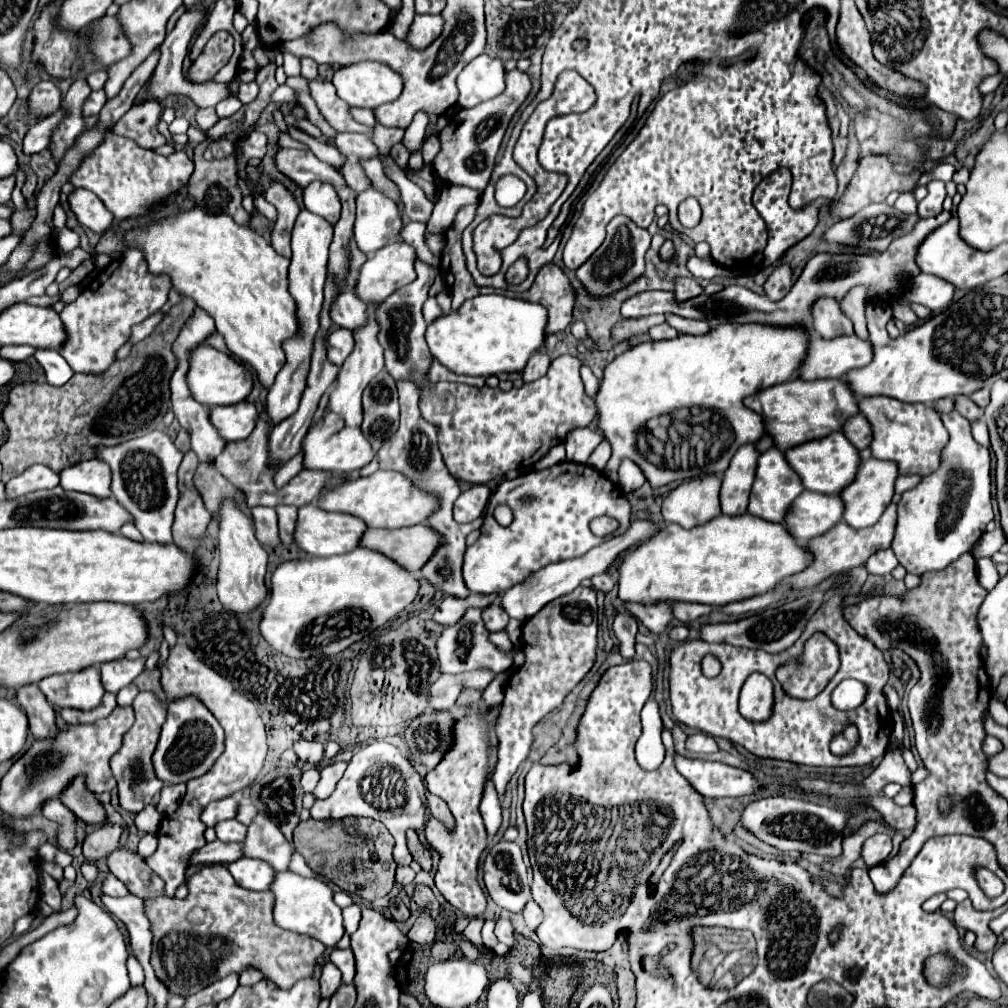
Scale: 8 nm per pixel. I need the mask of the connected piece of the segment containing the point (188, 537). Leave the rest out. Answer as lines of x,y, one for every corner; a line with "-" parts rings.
187,452
179,466
179,502
173,522
173,544
189,554
195,552
197,542
205,534
211,520
211,512
205,508
203,498
193,484
197,466
197,456
193,452

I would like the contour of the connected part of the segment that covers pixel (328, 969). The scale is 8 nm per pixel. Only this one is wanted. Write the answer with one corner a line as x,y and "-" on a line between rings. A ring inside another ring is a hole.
327,962
321,970
321,998
331,998
335,990
341,986
341,972
331,962

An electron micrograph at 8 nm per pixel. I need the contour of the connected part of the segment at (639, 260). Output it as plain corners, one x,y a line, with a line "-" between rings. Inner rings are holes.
619,214
607,224
607,238
599,246
599,250
581,268
577,268
577,278
591,294
597,296
611,294
643,274
645,252
649,250
649,244
651,244
651,234
645,228
639,228
631,218

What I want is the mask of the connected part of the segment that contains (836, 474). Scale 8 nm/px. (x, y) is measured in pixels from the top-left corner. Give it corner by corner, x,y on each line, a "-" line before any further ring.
831,432
825,438
811,440
807,444
799,444
785,452
785,460
799,474
805,490
821,492
821,494
839,494
843,486
847,486
857,472
859,452
857,448
843,436
843,432

